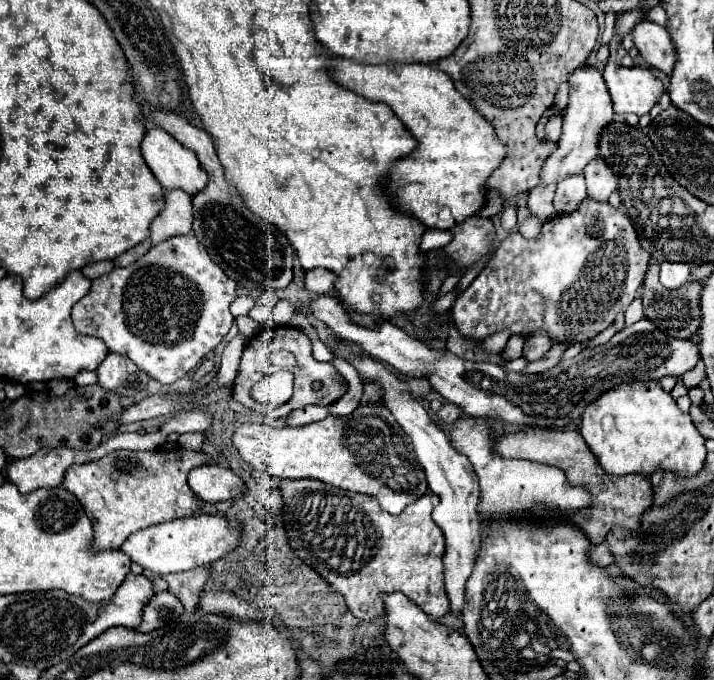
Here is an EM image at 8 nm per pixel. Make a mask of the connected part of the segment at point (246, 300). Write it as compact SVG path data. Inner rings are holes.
M240 295L236 297L236 301L232 303L232 315L234 317L242 317L242 315L248 315L250 307L254 305L254 299L250 295Z

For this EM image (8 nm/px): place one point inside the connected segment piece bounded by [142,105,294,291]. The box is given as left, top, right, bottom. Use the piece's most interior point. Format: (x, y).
(255, 255)

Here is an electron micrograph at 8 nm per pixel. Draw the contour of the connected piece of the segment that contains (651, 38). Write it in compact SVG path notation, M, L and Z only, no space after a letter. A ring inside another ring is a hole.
M638 21L632 29L632 35L642 59L650 67L664 71L670 77L676 65L676 47L670 39L670 33L652 21Z

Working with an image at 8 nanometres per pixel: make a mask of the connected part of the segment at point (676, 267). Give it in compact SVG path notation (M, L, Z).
M664 261L660 265L660 283L666 289L676 289L688 281L690 281L690 265L670 263L670 261Z

